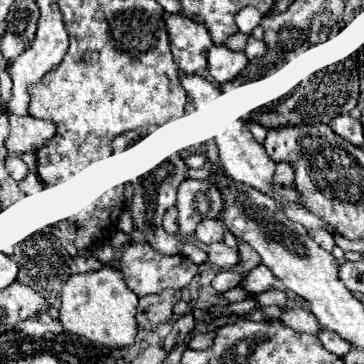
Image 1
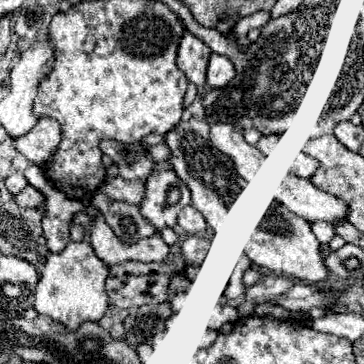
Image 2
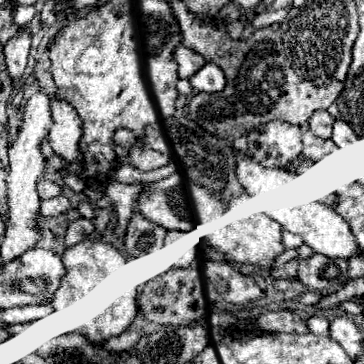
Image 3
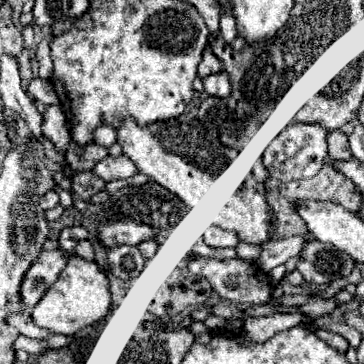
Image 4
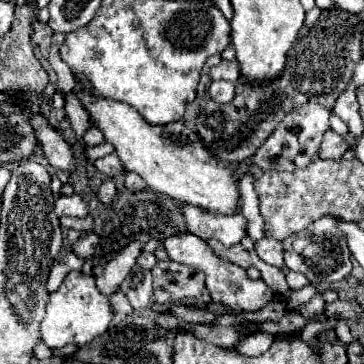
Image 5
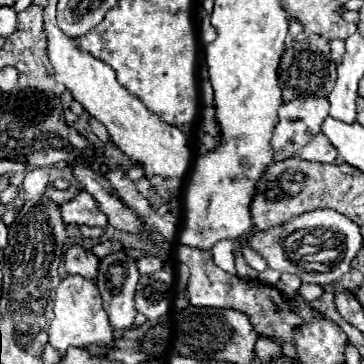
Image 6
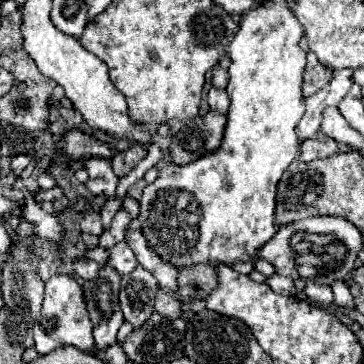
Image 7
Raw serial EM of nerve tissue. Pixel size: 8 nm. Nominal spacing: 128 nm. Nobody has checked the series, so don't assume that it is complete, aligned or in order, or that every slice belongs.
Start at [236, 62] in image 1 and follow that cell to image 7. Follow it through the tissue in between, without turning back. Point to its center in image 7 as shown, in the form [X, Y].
[218, 99]

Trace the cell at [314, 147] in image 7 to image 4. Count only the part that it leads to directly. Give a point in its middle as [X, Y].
[339, 144]

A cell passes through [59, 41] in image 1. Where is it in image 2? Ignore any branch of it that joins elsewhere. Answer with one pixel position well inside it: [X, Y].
[15, 113]

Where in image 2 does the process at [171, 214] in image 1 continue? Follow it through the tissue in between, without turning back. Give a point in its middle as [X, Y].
[121, 191]

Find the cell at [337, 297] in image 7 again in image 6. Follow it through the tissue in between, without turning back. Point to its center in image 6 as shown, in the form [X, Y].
[347, 305]

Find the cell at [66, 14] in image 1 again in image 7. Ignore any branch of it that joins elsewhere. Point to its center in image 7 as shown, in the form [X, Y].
[161, 36]

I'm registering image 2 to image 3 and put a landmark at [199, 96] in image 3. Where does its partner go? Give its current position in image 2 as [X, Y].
[206, 97]

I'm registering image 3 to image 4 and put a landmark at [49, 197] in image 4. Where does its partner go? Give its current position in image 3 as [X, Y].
[57, 193]

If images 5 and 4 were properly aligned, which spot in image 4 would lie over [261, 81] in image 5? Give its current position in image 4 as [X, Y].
[255, 76]

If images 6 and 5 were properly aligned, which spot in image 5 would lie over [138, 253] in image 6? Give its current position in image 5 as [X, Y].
[127, 252]

